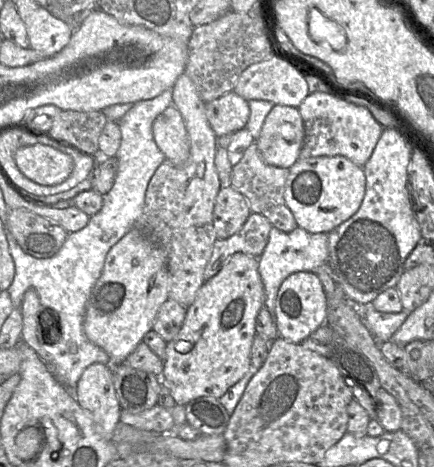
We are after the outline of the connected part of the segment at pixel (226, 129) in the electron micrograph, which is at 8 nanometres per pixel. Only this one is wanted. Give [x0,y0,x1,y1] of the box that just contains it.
[205,91,250,137]

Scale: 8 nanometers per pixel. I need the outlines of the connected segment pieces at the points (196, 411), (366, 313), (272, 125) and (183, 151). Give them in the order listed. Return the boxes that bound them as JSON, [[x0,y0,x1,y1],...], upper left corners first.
[[185,397,229,435],[361,306,411,342],[254,105,304,169],[152,104,190,166]]

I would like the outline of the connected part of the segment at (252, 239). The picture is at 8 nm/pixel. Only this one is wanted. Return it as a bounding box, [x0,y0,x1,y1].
[204,213,272,281]

